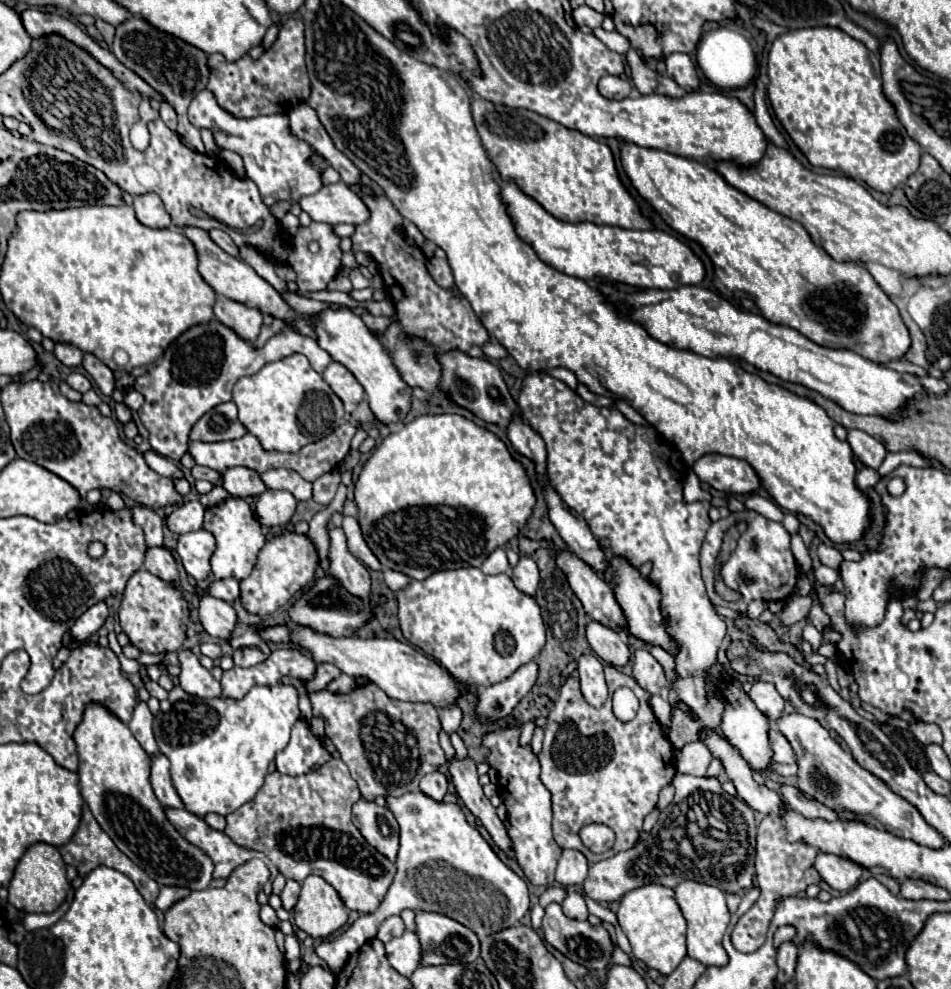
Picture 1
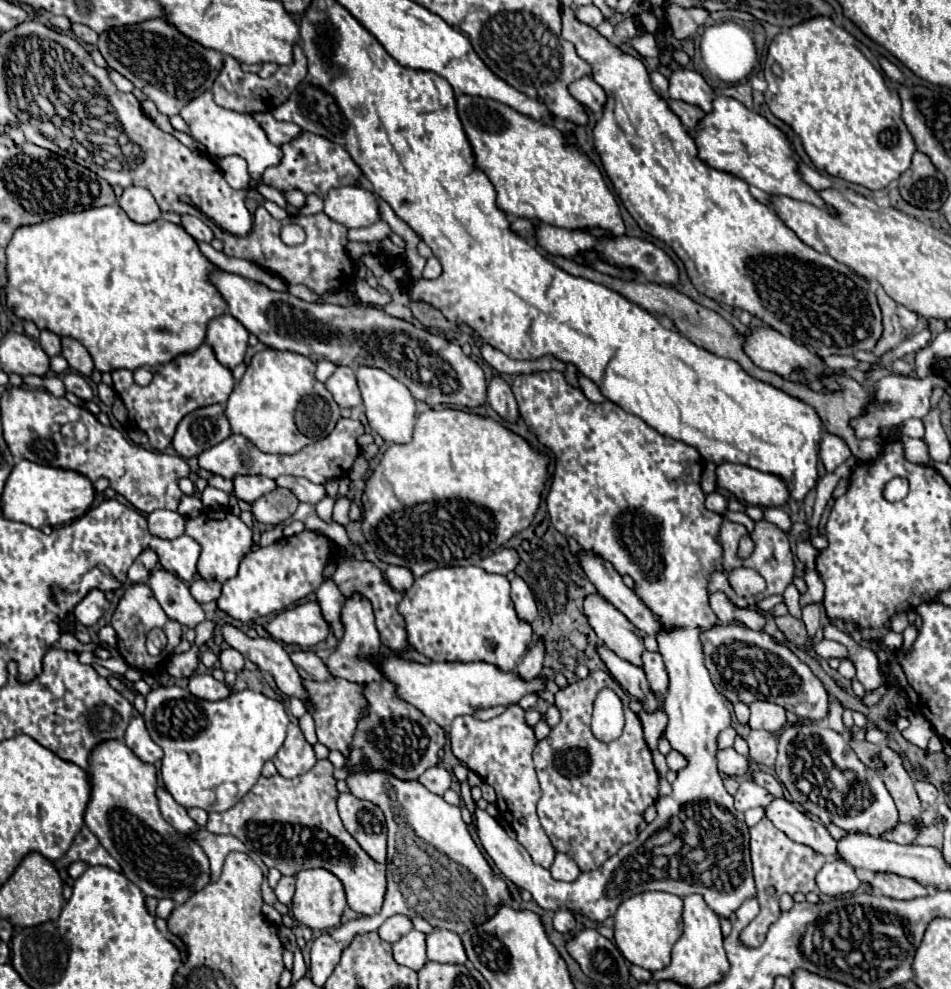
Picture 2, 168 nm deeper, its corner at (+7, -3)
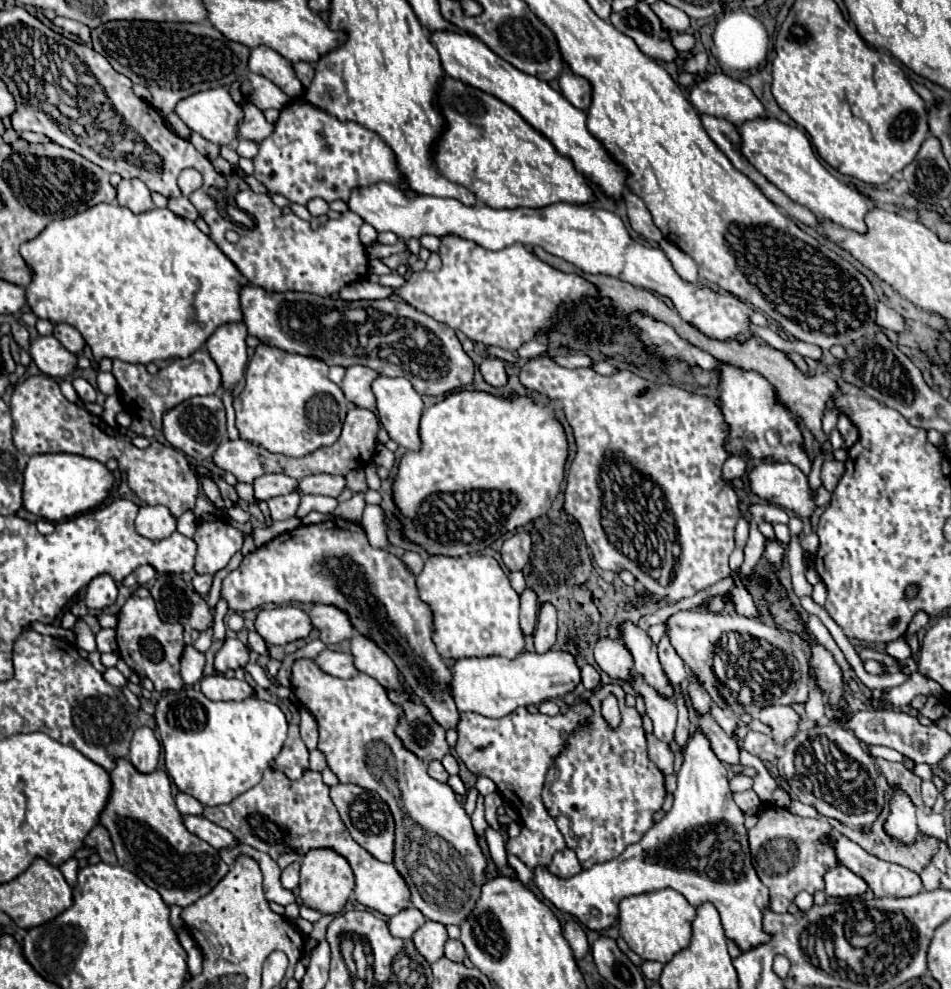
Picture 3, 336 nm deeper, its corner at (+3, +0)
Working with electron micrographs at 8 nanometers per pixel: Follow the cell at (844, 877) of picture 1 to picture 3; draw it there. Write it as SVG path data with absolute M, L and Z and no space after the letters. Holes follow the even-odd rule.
M845 866L831 868L825 874L825 894L833 898L847 898L847 896L861 896L867 892L867 884L863 878L853 874Z

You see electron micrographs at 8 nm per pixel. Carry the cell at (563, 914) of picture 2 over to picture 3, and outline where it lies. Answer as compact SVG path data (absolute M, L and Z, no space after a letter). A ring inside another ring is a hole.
M571 920L565 924L563 934L565 934L565 940L569 942L569 946L573 948L575 958L581 960L589 952L589 944L587 944L587 938L585 938L585 932L581 930L581 926L575 920Z

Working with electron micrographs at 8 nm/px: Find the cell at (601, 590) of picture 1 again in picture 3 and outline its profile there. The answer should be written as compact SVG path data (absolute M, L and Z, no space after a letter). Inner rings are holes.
M627 622L623 624L623 636L621 640L625 642L625 646L629 648L633 660L635 660L635 672L643 676L643 680L655 688L661 696L665 698L673 698L675 690L669 684L669 678L665 676L665 670L661 668L659 656L657 656L657 646L653 644L653 640L647 636L647 632L643 632L639 626Z

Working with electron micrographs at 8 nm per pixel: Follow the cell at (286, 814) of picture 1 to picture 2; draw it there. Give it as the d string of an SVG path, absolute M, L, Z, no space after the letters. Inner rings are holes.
M321 759L315 763L313 769L295 779L285 779L281 775L259 777L255 787L233 809L225 813L209 813L209 823L205 829L215 835L233 835L241 839L251 853L255 853L267 867L275 867L281 875L297 875L297 871L317 867L331 871L343 883L349 907L359 915L375 915L383 905L385 865L373 861L343 827L337 811L339 791L337 779L333 779L333 771L333 763L329 759Z

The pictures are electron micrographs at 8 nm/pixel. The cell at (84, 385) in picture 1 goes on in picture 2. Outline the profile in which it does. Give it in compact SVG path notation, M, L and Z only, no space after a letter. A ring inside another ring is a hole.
M65 373L63 375L63 383L65 383L65 389L69 393L75 393L83 401L91 401L93 391L91 391L91 387L89 387L89 383L87 383L87 379L83 375L79 375L79 373Z

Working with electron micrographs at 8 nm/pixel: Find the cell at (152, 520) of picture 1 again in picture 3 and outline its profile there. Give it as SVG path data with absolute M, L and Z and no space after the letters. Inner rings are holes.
M139 566L129 578L127 582L133 586L133 584L147 584L149 580L155 578L155 570L151 566Z

